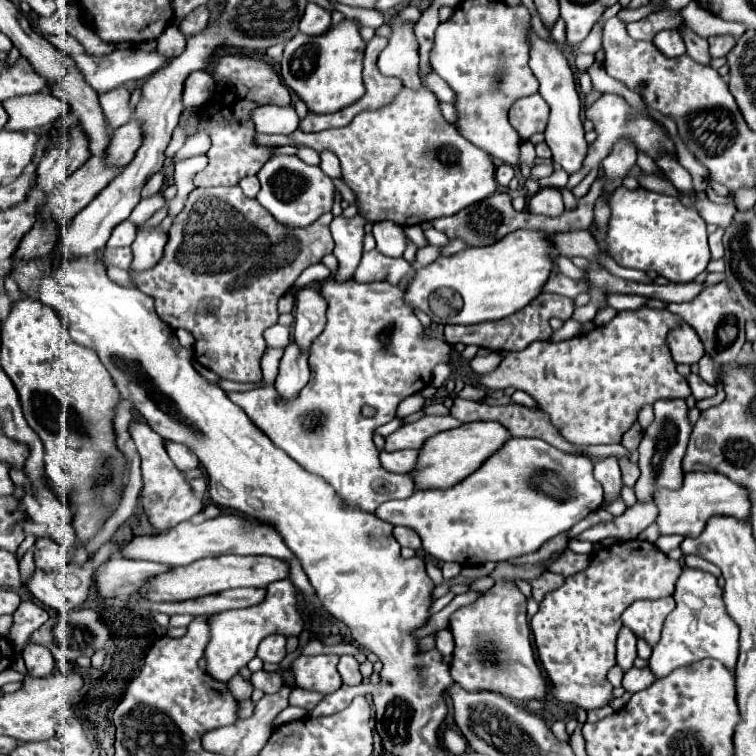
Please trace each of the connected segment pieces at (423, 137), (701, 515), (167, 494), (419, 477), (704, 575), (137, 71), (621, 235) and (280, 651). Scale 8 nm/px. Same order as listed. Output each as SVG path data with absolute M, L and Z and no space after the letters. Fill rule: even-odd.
M421 86L415 96L397 96L381 110L361 112L345 128L331 128L317 134L305 134L301 130L291 134L255 132L255 144L309 146L315 152L329 150L339 158L343 182L357 194L363 214L355 218L333 218L331 222L335 240L333 254L339 260L339 268L333 276L337 282L353 278L363 252L363 226L367 220L391 220L405 228L457 214L497 190L495 164L489 154L465 140L453 124L441 116L437 98L425 86Z
M687 472L683 488L659 490L655 494L655 504L659 508L657 526L661 534L681 534L691 538L697 538L703 532L707 520L713 516L731 516L747 522L751 512L749 490L733 484L727 476L721 476L717 472Z
M131 422L129 434L141 454L141 468L143 468L143 490L141 490L141 504L143 510L151 522L153 528L159 532L167 532L169 528L177 526L183 520L193 518L203 510L203 502L193 494L189 484L185 482L183 474L177 470L177 466L169 460L169 454L165 452L165 440L153 432L147 422Z
M469 422L455 430L439 432L431 436L419 450L417 468L411 472L417 488L449 488L473 474L493 452L497 452L511 438L499 422Z
M683 568L683 574L675 586L675 610L665 618L659 644L653 648L649 658L649 668L657 680L669 676L669 672L679 666L689 666L703 658L715 658L725 664L725 668L735 670L739 654L739 630L737 624L729 618L723 604L723 590L717 584L717 578L703 570Z
M59 30L59 32L53 32L53 34L43 34L41 36L51 42L55 48L59 48L61 52L65 52L65 56L69 56L69 60L75 62L77 70L83 74L85 82L97 92L97 94L103 94L103 92L109 92L129 80L141 80L141 78L147 78L149 74L157 72L167 60L165 56L161 56L159 52L143 52L143 50L113 50L109 56L101 56L101 58L95 58L91 54L87 54L87 50L73 38L69 36L65 30Z
M617 188L611 198L611 222L607 232L607 246L611 258L625 268L655 270L659 276L675 284L691 282L701 274L711 256L707 246L707 224L693 206L683 206L675 196L663 196L645 188Z
M272 634L267 636L261 644L259 644L259 650L257 650L257 656L263 660L263 662L281 662L286 655L286 643L287 637L282 634Z

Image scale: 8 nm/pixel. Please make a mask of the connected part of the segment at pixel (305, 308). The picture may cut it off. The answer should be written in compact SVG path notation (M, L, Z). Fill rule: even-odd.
M305 286L297 290L295 294L295 324L293 324L293 342L309 354L309 348L313 340L323 332L325 328L325 298L311 288Z

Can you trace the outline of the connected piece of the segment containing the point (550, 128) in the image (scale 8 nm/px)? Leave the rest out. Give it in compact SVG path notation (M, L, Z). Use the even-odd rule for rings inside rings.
M529 26L529 52L531 52L529 66L531 66L535 78L541 84L539 94L543 96L543 100L551 108L549 124L547 124L547 130L545 130L545 142L553 152L553 160L557 164L561 164L567 174L579 172L583 168L583 160L587 156L587 142L583 138L585 132L583 132L583 122L579 118L581 102L579 102L579 94L575 90L573 72L567 64L567 58L559 50L559 46L553 40L539 38L531 26Z

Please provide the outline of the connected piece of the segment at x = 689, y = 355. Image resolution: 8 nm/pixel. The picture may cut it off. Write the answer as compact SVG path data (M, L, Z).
M679 322L679 326L669 332L667 346L677 364L695 364L703 356L703 344L697 332L693 332L693 328L685 322Z

